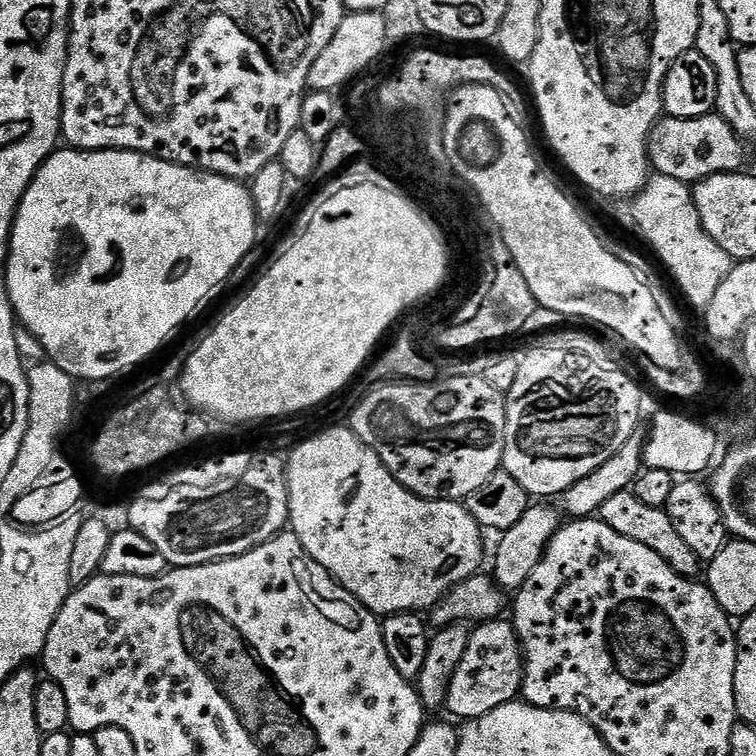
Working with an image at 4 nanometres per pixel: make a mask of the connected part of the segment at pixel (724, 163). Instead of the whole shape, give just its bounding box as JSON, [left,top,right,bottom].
[650,115,745,186]

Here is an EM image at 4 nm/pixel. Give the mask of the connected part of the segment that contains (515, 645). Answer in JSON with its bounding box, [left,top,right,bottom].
[447,619,524,722]

